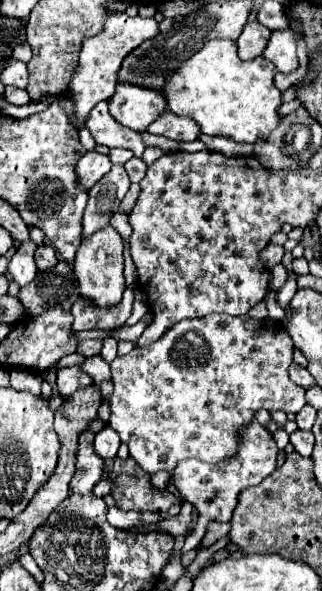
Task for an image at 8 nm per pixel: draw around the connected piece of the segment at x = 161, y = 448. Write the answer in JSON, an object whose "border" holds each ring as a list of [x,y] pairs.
{"border":[[[216,313],[216,315],[208,315],[202,319],[184,319],[180,323],[176,323],[176,327],[168,329],[164,333],[164,337],[160,337],[156,343],[152,343],[152,347],[146,349],[132,349],[128,355],[124,357],[116,357],[110,363],[112,369],[112,383],[114,383],[114,393],[110,397],[110,427],[120,435],[120,439],[130,447],[130,457],[148,473],[156,473],[156,471],[174,471],[176,465],[184,459],[200,459],[206,463],[222,463],[232,459],[238,453],[240,447],[240,429],[244,425],[248,425],[250,421],[254,421],[256,411],[260,409],[268,409],[268,411],[284,411],[284,413],[298,413],[304,405],[306,405],[306,397],[304,397],[304,389],[296,387],[296,383],[292,383],[288,379],[288,367],[292,363],[292,339],[288,339],[288,335],[284,335],[282,327],[278,323],[274,323],[272,319],[262,319],[262,321],[254,321],[248,317],[232,317],[226,313]]]}

